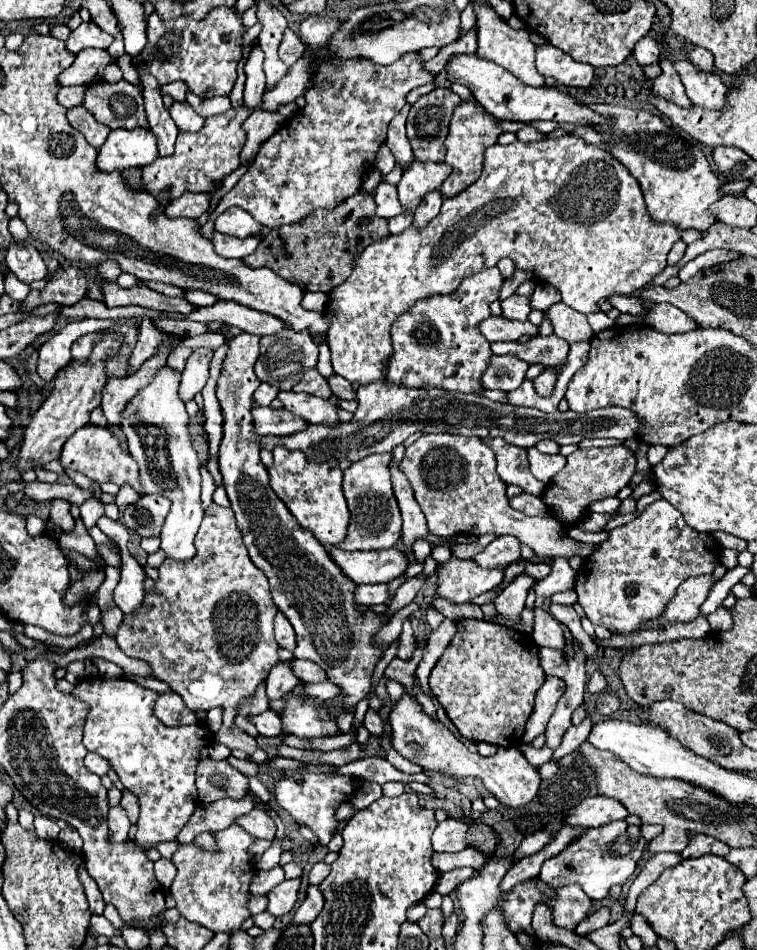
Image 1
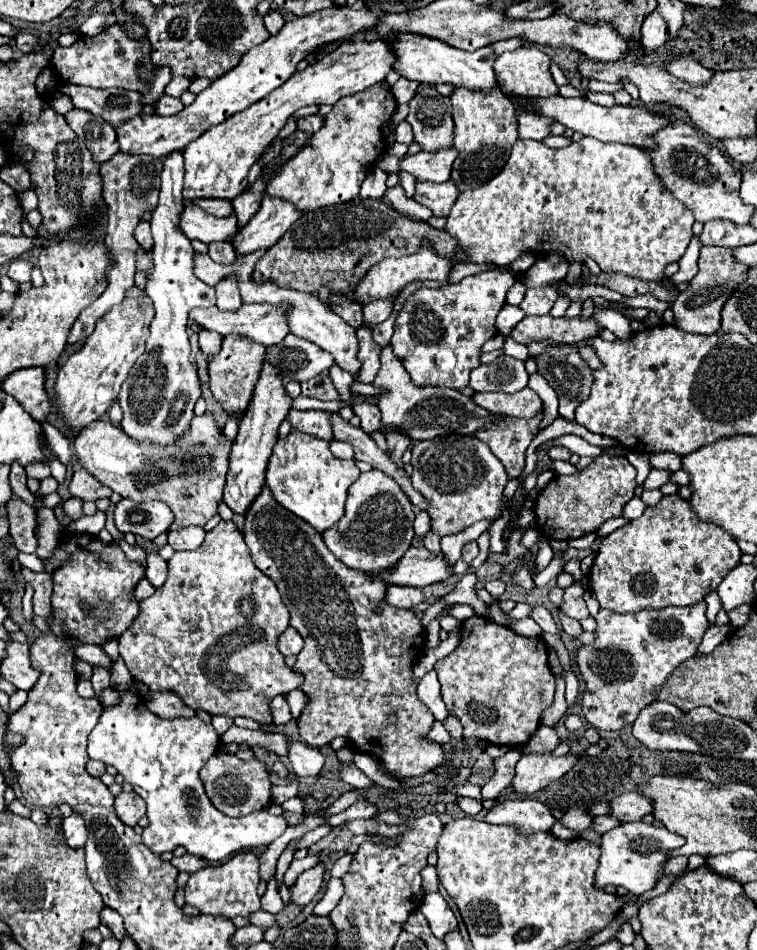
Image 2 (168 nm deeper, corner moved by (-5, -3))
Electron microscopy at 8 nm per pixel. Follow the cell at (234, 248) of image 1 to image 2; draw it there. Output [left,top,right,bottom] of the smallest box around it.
[234,195,302,255]

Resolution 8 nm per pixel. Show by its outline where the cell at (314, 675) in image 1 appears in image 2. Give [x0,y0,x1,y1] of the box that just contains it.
[118,521,300,725]

